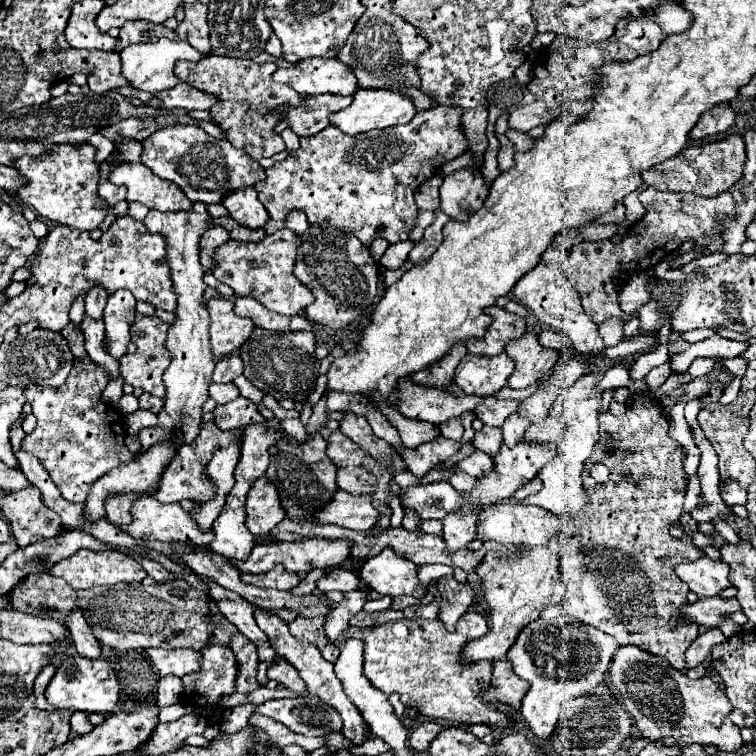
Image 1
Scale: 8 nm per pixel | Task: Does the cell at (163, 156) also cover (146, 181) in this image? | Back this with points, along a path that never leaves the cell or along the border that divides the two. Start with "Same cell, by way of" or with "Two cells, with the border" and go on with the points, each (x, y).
Two cells, with the border (141, 163), (148, 166), (156, 176), (179, 186), (193, 203)

